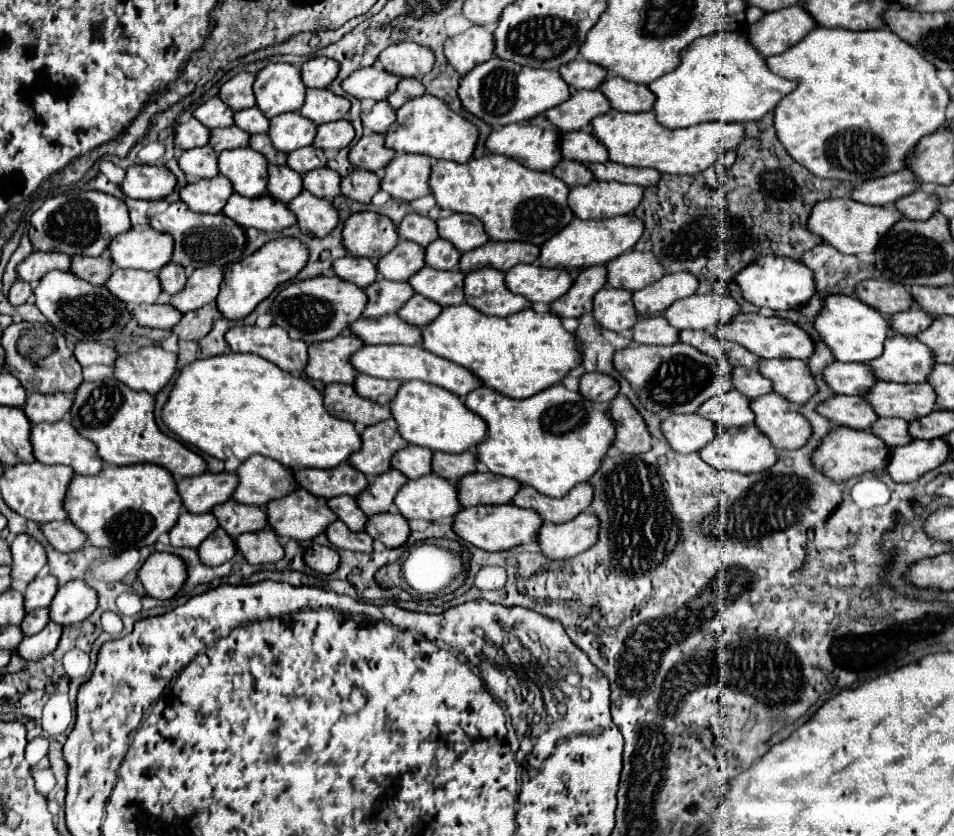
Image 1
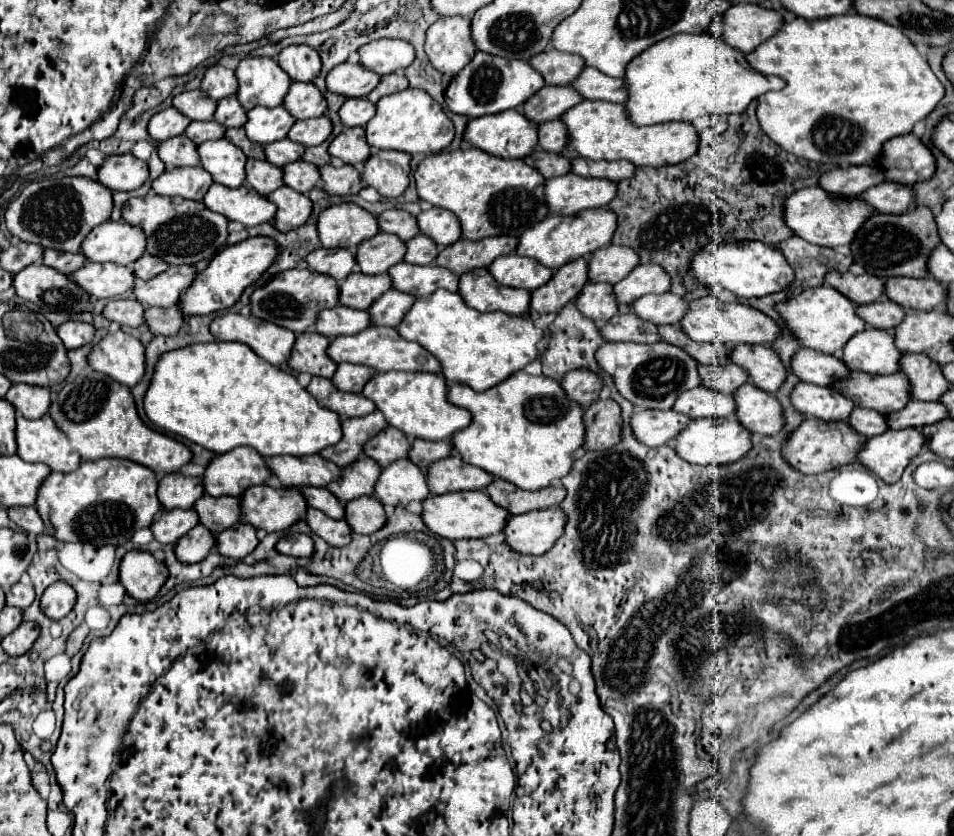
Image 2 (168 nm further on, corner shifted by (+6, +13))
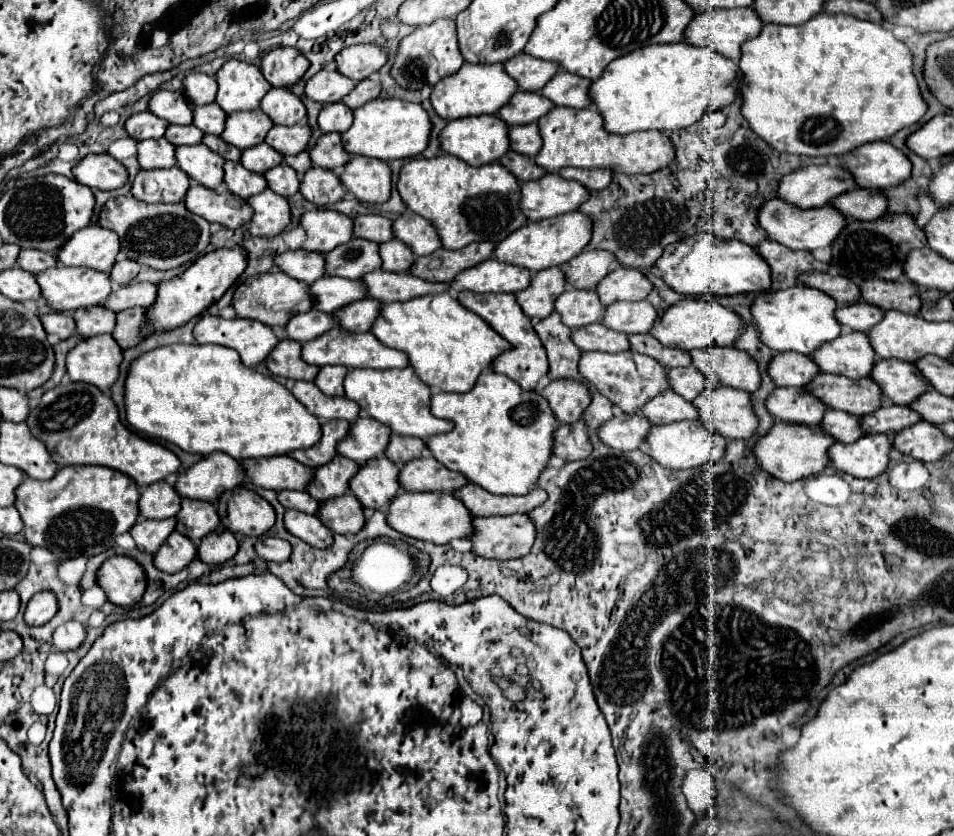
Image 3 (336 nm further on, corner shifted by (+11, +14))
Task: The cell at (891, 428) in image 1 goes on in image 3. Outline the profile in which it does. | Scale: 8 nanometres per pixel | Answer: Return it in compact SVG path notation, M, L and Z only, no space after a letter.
M827 410L823 420L819 422L821 430L827 432L831 438L835 438L841 444L851 444L857 438L861 438L861 426L859 426L859 418L857 416L849 416L845 412L833 412Z

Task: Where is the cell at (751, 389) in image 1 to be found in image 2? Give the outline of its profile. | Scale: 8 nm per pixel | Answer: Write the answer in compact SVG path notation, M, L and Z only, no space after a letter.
M736 363L728 365L698 365L698 373L702 371L702 381L706 387L718 393L734 393L740 385L744 385L750 377L746 369L738 367Z

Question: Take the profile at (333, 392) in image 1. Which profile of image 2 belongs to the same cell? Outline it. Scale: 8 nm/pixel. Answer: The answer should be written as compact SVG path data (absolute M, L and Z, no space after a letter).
M312 377L310 385L306 387L312 397L326 409L332 409L340 415L342 421L350 419L350 417L364 417L368 413L372 413L376 409L374 401L370 401L364 395L358 393L344 393L340 391L332 379L324 379L324 377Z

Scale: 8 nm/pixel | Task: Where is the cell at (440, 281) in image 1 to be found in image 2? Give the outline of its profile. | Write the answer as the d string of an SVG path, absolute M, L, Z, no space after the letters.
M398 263L388 269L392 277L394 289L410 293L414 297L430 295L436 289L458 291L458 275L450 269L442 269L436 265L412 265L412 263Z

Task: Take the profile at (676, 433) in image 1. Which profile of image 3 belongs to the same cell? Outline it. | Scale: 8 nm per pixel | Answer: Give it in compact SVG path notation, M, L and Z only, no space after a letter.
M623 414L601 424L597 436L609 448L637 450L641 444L641 436L645 436L645 428L649 428L649 422L641 420L641 416Z

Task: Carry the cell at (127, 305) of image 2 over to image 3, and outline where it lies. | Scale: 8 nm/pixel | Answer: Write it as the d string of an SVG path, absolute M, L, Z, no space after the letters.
M89 306L79 308L73 312L77 334L83 338L91 338L97 334L109 334L113 332L113 316L115 312L109 312L101 306Z

